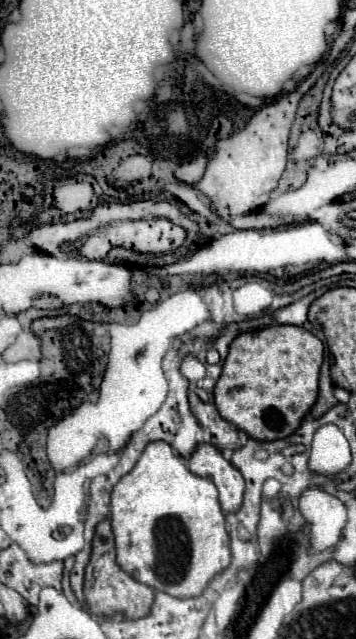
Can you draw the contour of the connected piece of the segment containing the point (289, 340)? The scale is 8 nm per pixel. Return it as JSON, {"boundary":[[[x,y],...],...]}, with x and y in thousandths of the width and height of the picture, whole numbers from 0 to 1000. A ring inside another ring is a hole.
{"boundary":[[[778,509],[733,518],[705,518],[671,524],[643,546],[643,556],[626,571],[621,593],[604,606],[604,637],[621,653],[688,674],[716,690],[778,690],[817,684],[868,640],[885,634],[896,618],[896,577],[907,571],[907,537],[868,518],[846,512]]]}

